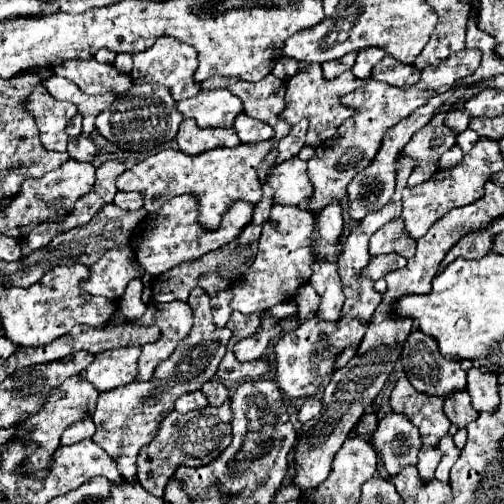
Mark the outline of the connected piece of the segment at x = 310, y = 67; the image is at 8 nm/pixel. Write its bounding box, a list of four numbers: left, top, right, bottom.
[282,63,364,147]

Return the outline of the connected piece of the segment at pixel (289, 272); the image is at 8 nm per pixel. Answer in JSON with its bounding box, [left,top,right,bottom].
[230,205,314,313]

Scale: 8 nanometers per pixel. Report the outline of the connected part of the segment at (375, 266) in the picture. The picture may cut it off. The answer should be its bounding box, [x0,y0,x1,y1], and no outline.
[362,253,406,279]

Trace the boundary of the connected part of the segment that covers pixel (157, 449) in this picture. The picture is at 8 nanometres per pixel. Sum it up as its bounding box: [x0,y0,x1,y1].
[136,401,232,497]

